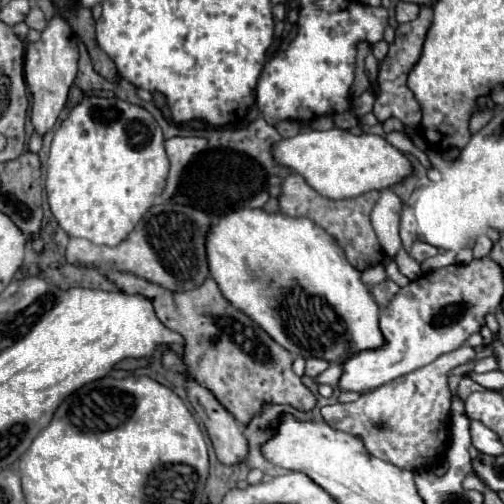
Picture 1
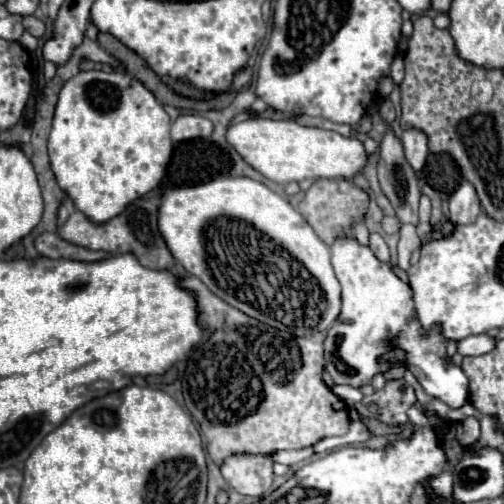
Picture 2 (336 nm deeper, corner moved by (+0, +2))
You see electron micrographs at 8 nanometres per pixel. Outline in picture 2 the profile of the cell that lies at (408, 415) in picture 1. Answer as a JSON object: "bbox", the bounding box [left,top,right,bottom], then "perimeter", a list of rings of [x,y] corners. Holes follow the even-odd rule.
{"bbox":[458,333,496,355],"perimeter":[[[486,333],[470,335],[458,341],[458,353],[462,355],[484,355],[484,353],[490,353],[494,347],[496,347],[496,339],[492,339]]]}

